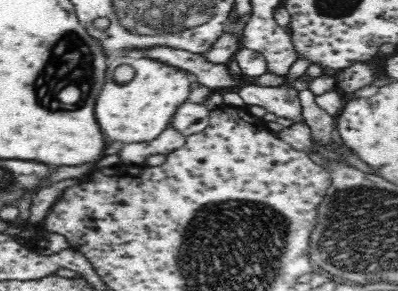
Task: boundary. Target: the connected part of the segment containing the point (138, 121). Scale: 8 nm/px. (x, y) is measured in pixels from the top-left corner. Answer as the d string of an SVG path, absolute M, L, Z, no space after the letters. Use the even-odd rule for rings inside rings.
M132 54L108 59L108 71L106 71L106 83L100 91L98 103L96 103L96 117L100 127L106 131L106 135L112 141L126 141L126 143L138 143L139 141L152 141L160 135L172 122L178 107L188 100L192 91L194 75L190 72L172 66L166 62L136 55L140 59L132 59ZM118 65L132 65L136 69L136 77L130 83L116 83L114 81L114 67Z

